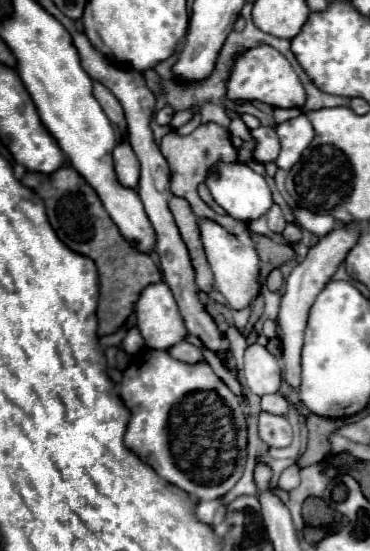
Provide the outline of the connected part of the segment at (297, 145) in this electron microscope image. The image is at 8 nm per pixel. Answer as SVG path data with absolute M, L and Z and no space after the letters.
M299 114L293 120L287 120L277 126L277 134L281 140L281 154L275 164L283 170L289 170L303 154L303 150L313 140L313 126L305 114Z

